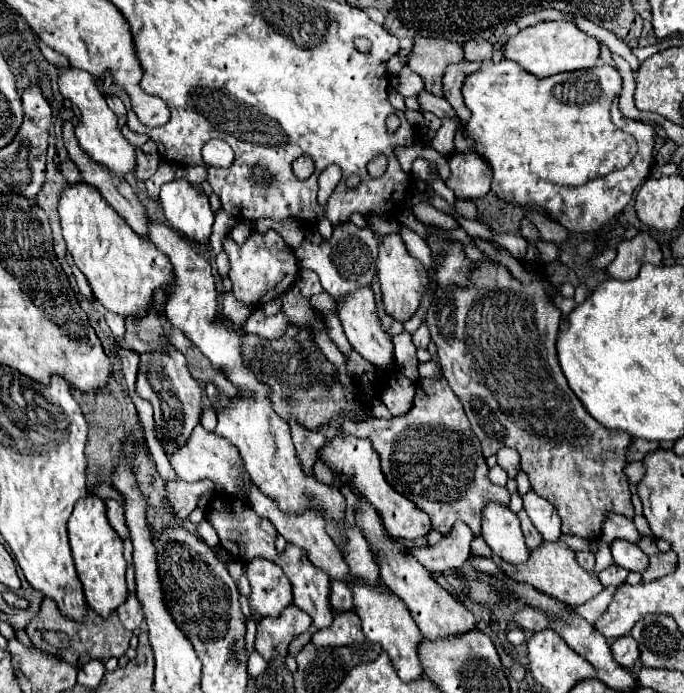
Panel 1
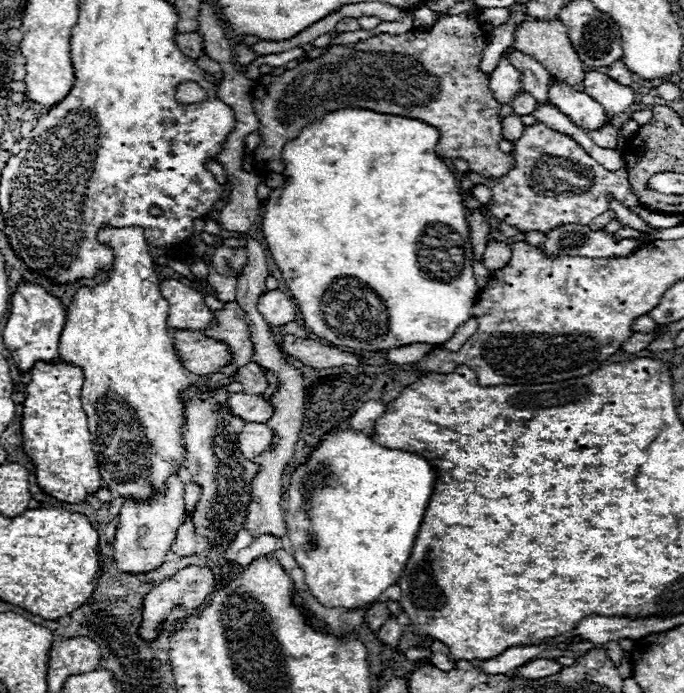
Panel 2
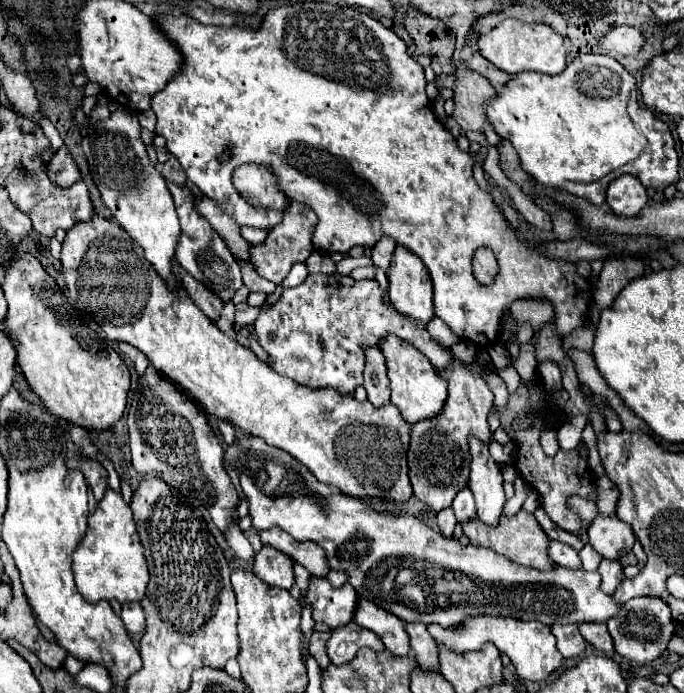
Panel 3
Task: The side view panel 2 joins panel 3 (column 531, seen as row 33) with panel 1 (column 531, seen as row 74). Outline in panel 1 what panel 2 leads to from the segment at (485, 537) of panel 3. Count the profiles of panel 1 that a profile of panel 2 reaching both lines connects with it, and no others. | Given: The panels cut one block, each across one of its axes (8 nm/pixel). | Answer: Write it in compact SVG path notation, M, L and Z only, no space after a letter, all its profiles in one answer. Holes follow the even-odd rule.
M560 540L556 542L544 542L540 548L530 552L530 558L526 564L506 564L502 560L496 560L498 566L512 578L518 582L528 582L534 588L538 588L540 592L548 594L548 596L556 596L558 600L570 604L570 606L580 606L584 602L588 602L590 598L594 598L598 592L604 590L604 586L600 584L598 576L594 576L592 572L586 572L584 568L578 566L576 562L576 554Z

